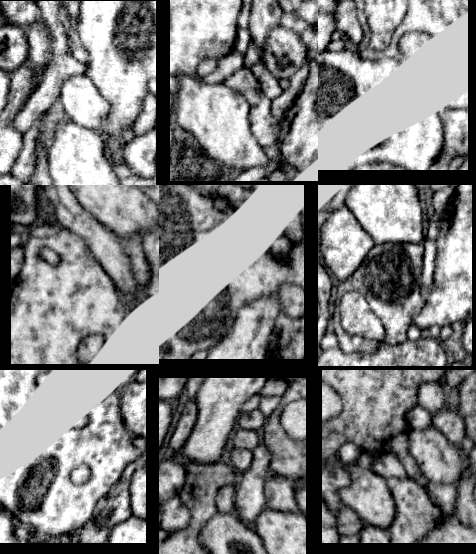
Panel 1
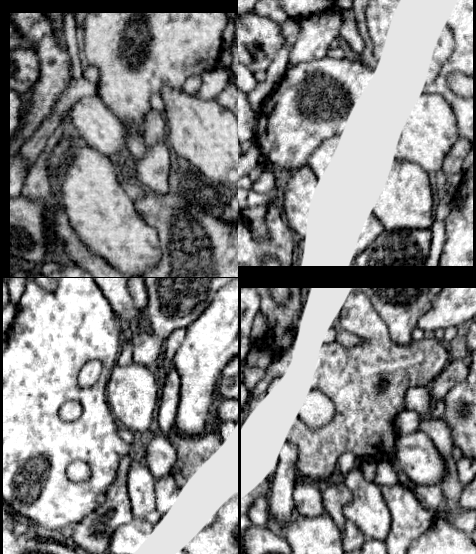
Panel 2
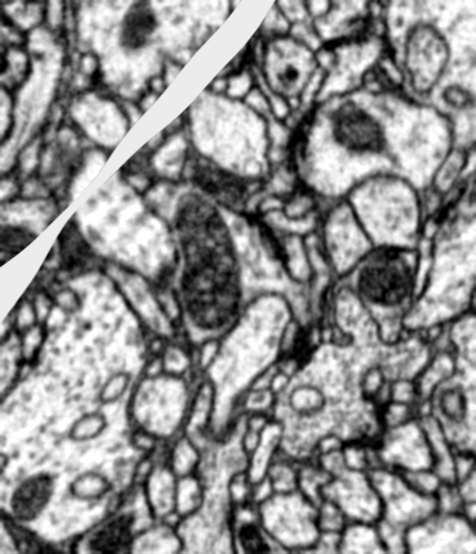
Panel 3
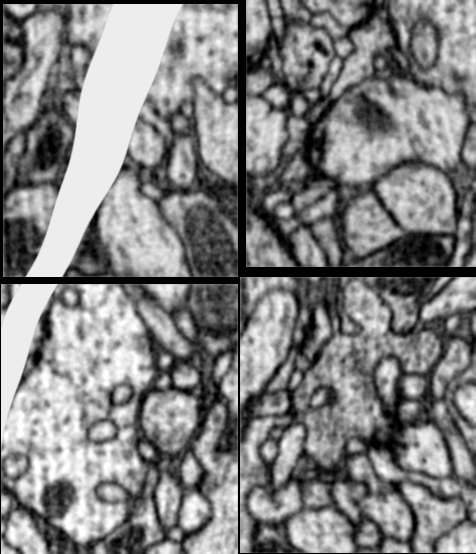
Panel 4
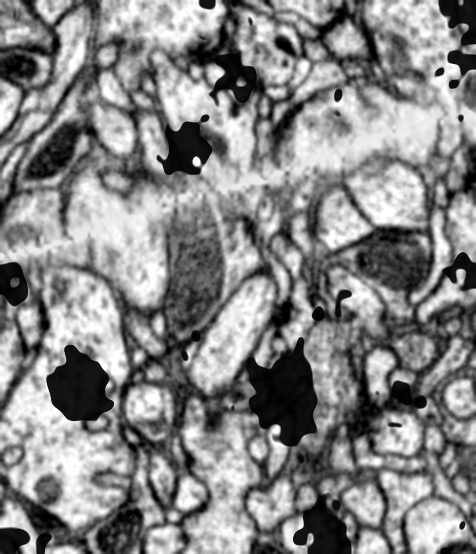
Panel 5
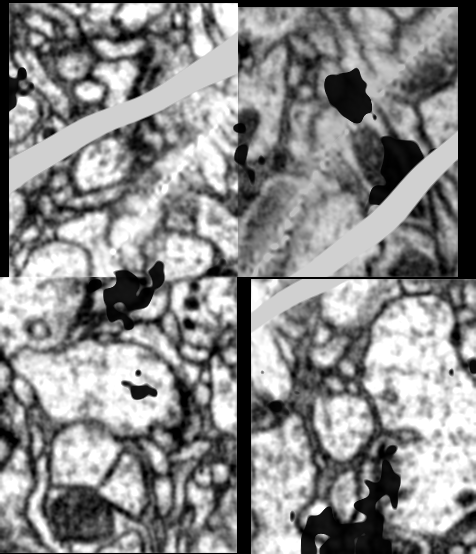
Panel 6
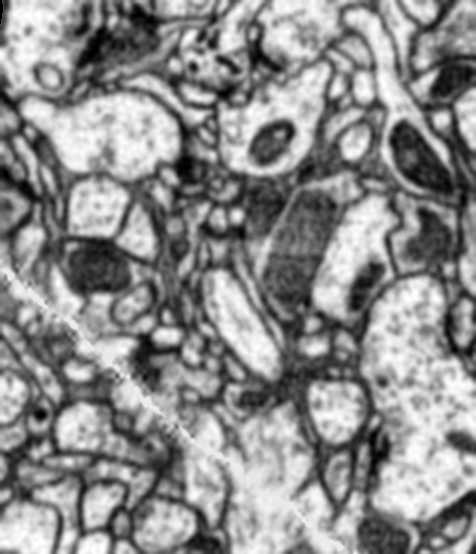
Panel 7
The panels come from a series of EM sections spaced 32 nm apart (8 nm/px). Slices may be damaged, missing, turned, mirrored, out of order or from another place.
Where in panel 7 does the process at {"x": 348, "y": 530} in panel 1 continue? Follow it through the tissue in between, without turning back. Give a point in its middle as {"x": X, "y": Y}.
{"x": 120, "y": 525}

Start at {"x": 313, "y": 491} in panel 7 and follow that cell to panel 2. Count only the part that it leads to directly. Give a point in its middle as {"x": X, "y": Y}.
{"x": 168, "y": 498}

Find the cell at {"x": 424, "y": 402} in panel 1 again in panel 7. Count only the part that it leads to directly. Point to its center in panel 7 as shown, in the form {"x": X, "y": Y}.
{"x": 76, "y": 372}

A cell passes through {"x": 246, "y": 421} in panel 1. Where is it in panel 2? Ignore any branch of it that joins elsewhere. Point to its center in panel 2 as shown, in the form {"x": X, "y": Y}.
{"x": 230, "y": 388}

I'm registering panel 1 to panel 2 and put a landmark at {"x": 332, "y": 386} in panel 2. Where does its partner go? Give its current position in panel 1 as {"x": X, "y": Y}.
{"x": 340, "y": 380}

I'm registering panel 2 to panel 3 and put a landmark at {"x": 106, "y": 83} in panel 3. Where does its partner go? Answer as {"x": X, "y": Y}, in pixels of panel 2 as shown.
{"x": 110, "y": 93}

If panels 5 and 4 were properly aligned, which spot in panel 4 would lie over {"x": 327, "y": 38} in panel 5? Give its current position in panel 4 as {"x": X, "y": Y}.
{"x": 356, "y": 32}

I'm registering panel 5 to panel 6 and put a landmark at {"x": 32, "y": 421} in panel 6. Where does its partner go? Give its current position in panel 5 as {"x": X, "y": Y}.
{"x": 446, "y": 165}

